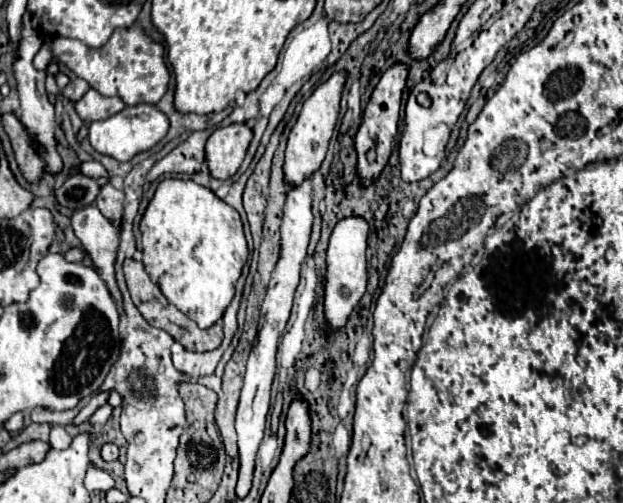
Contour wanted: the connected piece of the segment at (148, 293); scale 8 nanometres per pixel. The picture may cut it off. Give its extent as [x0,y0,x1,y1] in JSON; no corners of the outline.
[123,259,223,351]

